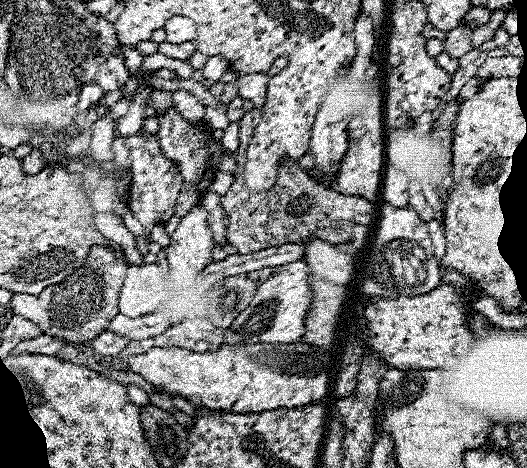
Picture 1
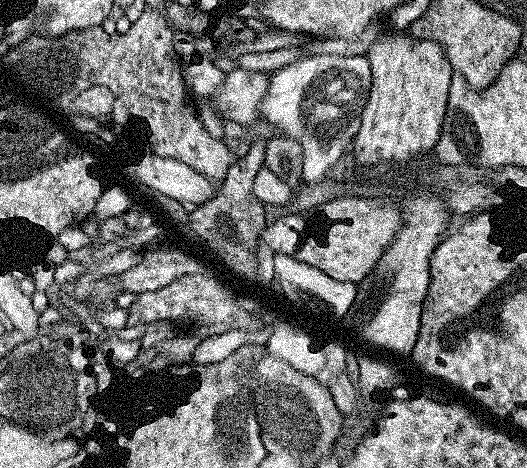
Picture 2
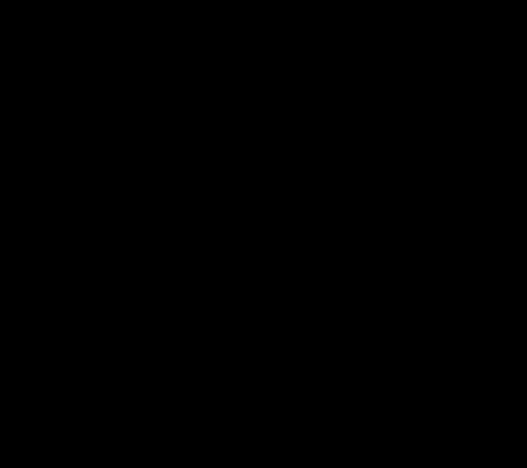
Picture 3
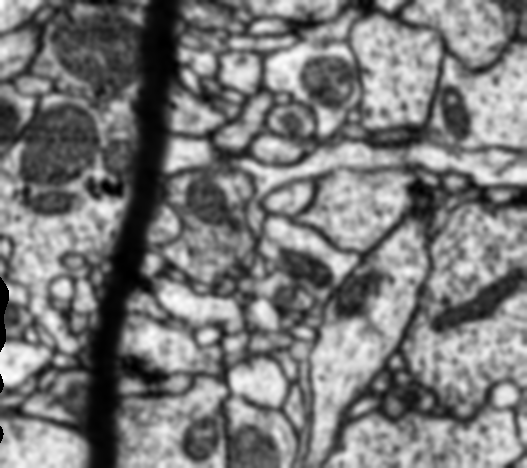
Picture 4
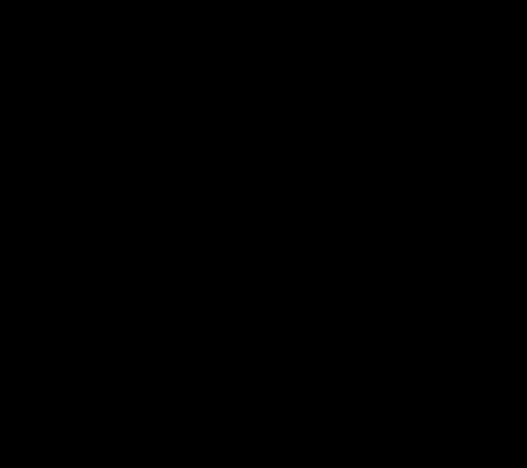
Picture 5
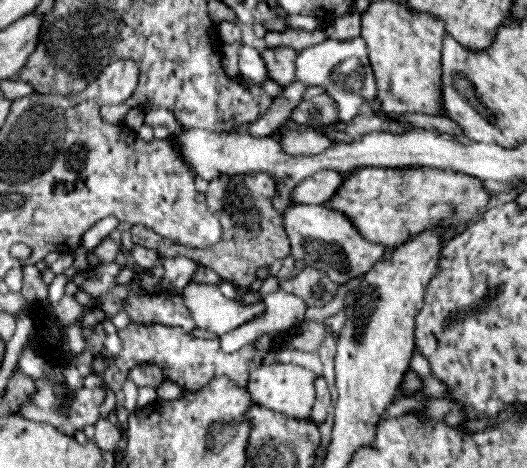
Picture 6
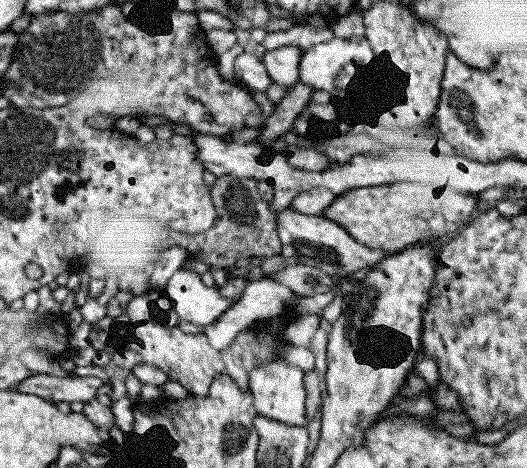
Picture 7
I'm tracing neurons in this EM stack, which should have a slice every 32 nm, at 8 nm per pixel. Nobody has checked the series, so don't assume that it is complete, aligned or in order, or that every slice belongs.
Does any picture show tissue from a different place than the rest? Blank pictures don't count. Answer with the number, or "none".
none

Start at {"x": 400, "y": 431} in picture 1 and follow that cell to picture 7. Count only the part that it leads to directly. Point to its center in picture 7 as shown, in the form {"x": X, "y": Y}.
{"x": 522, "y": 113}

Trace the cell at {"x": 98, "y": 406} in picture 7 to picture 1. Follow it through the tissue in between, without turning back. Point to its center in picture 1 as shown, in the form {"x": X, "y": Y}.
{"x": 34, "y": 162}

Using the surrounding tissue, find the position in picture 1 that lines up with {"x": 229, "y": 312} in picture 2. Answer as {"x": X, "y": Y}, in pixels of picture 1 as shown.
{"x": 146, "y": 224}

